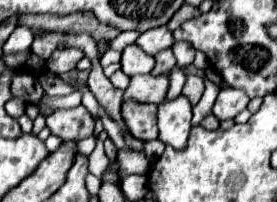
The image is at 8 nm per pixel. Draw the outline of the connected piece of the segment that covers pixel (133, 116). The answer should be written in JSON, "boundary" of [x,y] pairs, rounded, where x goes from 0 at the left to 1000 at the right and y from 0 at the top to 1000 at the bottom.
{"boundary":[[[458,495],[437,515],[437,574],[466,624],[466,653],[516,693],[567,683],[567,525],[560,515],[495,515],[495,495]]]}

